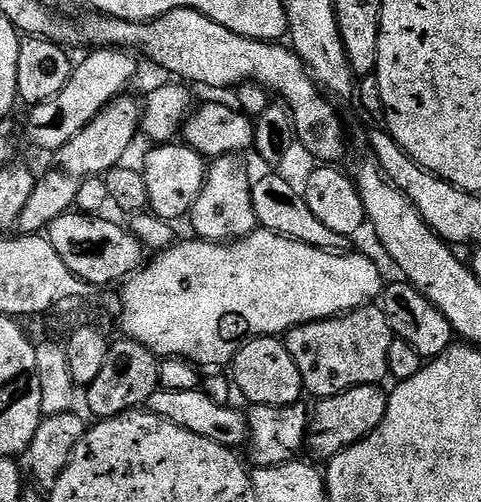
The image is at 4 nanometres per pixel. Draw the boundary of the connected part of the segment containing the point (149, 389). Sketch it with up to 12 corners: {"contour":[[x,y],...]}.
{"contour":[[109,346],[86,388],[97,420],[143,408],[160,386],[157,355]]}

